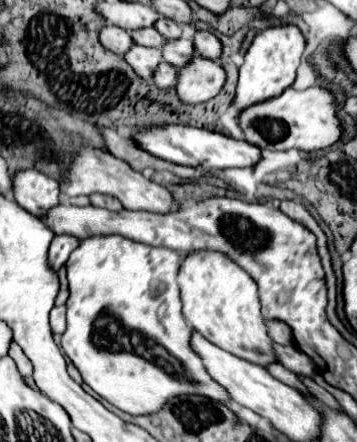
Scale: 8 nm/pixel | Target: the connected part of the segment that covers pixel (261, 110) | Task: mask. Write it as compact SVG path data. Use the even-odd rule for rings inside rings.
M319 86L301 92L287 88L275 98L251 104L237 116L237 120L249 144L257 148L269 148L269 150L299 148L303 152L313 152L313 150L327 148L329 144L337 142L341 136L341 122L337 116L335 96Z

